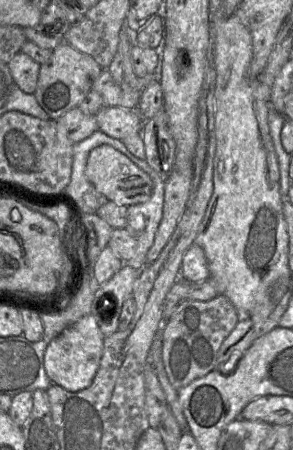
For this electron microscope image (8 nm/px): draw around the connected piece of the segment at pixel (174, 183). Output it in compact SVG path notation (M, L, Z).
M172 171L164 182L164 205L153 245L149 249L145 265L152 264L160 255L163 248L174 233L182 217L190 193L193 177L186 177Z

